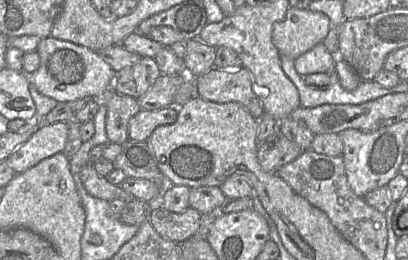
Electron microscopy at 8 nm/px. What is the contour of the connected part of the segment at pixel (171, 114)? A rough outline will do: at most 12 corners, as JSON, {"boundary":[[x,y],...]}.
{"boundary":[[178,108],[140,110],[128,123],[129,139],[145,141],[177,120]]}

